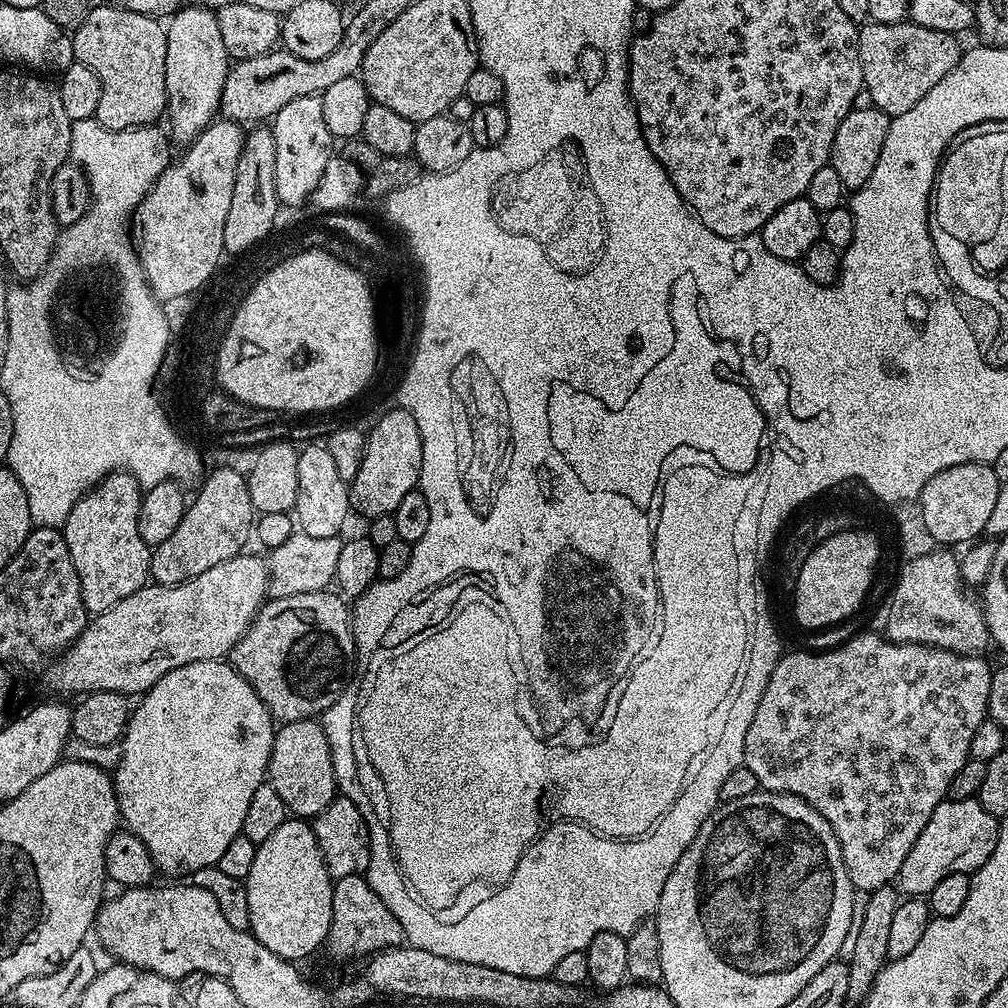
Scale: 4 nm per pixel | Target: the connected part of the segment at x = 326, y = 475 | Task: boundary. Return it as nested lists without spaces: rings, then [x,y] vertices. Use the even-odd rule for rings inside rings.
[[[308,442],[299,449],[298,498],[294,509],[296,527],[310,534],[310,538],[340,536],[340,527],[348,520],[350,513],[350,484],[343,480],[330,458],[330,450],[323,443]]]

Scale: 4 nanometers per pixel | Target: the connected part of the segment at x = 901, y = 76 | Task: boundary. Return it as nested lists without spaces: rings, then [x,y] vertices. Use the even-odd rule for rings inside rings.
[[[911,22],[902,24],[859,25],[858,50],[862,62],[863,91],[869,96],[871,107],[882,110],[889,118],[906,114],[914,102],[920,101],[937,82],[942,82],[954,66],[958,66],[962,47],[955,35],[942,30],[926,30]]]

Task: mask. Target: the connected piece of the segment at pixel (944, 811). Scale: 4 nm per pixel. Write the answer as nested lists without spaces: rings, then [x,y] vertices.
[[[945,798],[930,814],[930,822],[918,834],[918,842],[906,854],[898,877],[898,888],[905,897],[924,898],[950,874],[974,873],[994,854],[1000,821],[980,805],[979,799],[954,801]]]

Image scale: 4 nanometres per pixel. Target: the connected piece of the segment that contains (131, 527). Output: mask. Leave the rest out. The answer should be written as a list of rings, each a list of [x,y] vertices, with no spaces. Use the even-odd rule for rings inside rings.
[[[111,472],[95,488],[83,496],[72,507],[62,529],[66,546],[70,550],[70,562],[74,562],[74,574],[78,576],[78,586],[84,609],[90,614],[110,610],[122,598],[130,598],[139,588],[149,583],[152,571],[152,549],[138,534],[138,510],[142,489],[140,483],[129,472]]]

